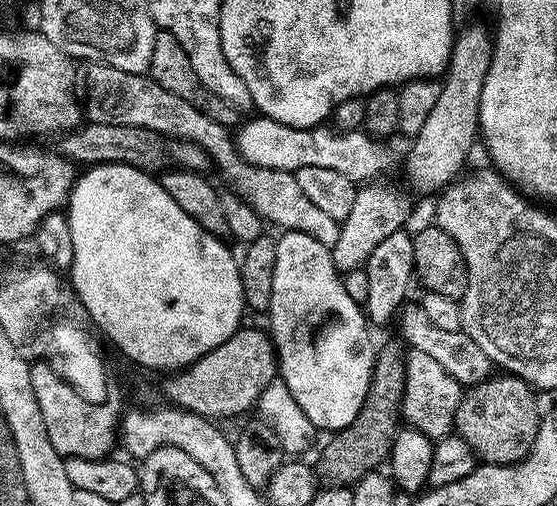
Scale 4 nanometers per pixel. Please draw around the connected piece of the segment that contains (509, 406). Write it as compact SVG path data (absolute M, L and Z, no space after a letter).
M491 376L485 382L479 382L477 386L469 387L468 393L462 399L462 406L456 412L454 424L457 437L462 438L472 448L475 459L492 465L512 465L526 457L526 454L536 440L540 423L538 416L538 402L534 399L535 393L521 378L513 376Z

